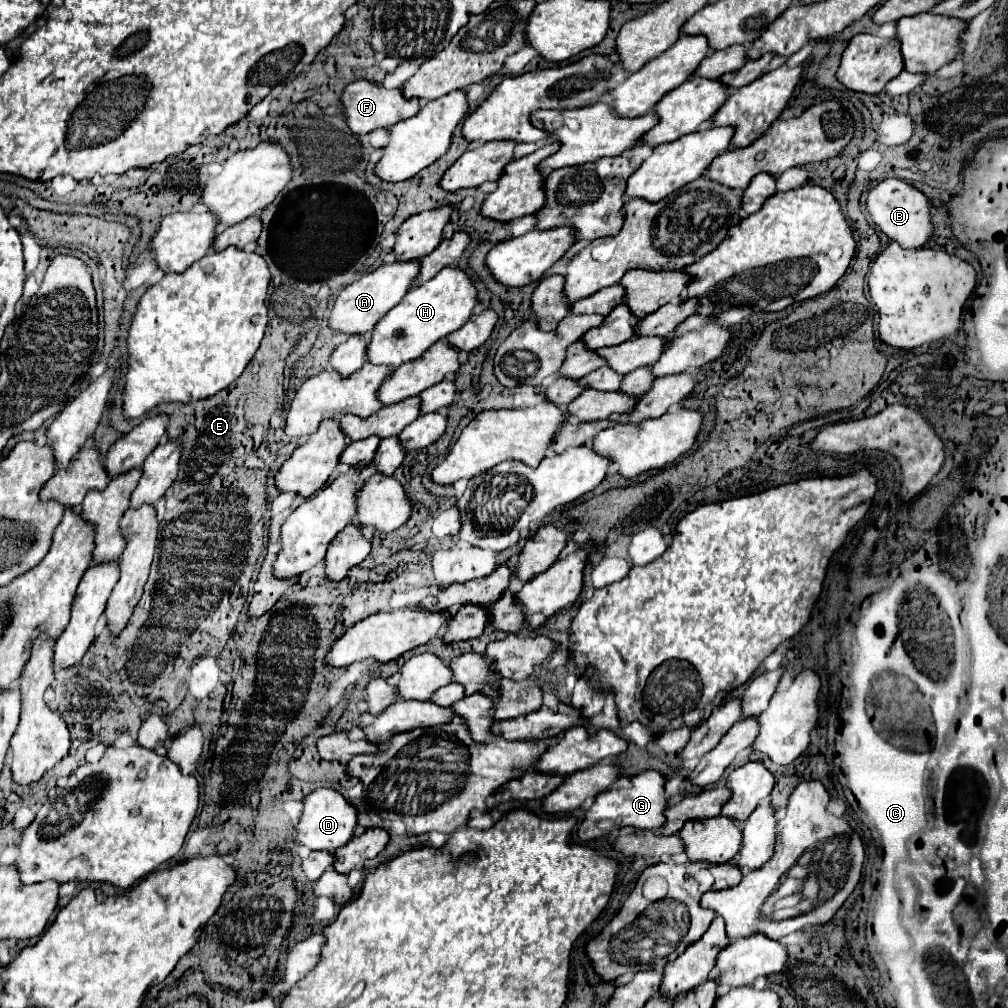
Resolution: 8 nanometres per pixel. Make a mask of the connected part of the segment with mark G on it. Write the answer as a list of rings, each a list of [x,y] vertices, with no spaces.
[[[645,770],[639,772],[631,778],[631,786],[629,788],[619,788],[619,790],[605,790],[601,792],[593,806],[585,812],[583,822],[579,824],[577,836],[579,840],[587,842],[587,840],[595,840],[603,834],[603,830],[599,830],[595,824],[597,820],[613,820],[615,828],[621,826],[633,826],[633,828],[643,828],[643,830],[659,830],[663,826],[663,810],[667,806],[667,798],[665,798],[665,780],[659,772],[655,770]]]

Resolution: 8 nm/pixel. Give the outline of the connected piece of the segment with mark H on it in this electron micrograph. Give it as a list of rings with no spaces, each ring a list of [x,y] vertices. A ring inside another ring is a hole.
[[[443,268],[429,282],[411,288],[401,304],[391,308],[373,328],[367,344],[367,360],[371,364],[399,366],[419,358],[431,344],[459,330],[477,304],[477,292],[471,278],[459,268]]]

